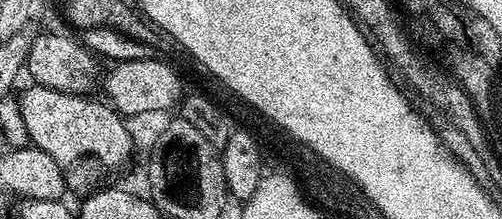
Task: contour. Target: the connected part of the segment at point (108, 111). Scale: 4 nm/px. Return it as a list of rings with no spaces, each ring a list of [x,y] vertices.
[[[39,83],[31,86],[18,97],[22,119],[25,120],[28,140],[35,148],[46,151],[54,163],[64,172],[64,184],[79,195],[87,195],[101,184],[107,173],[120,169],[132,157],[132,133],[127,129],[125,118],[121,117],[107,100],[95,101],[95,96],[54,91]]]

